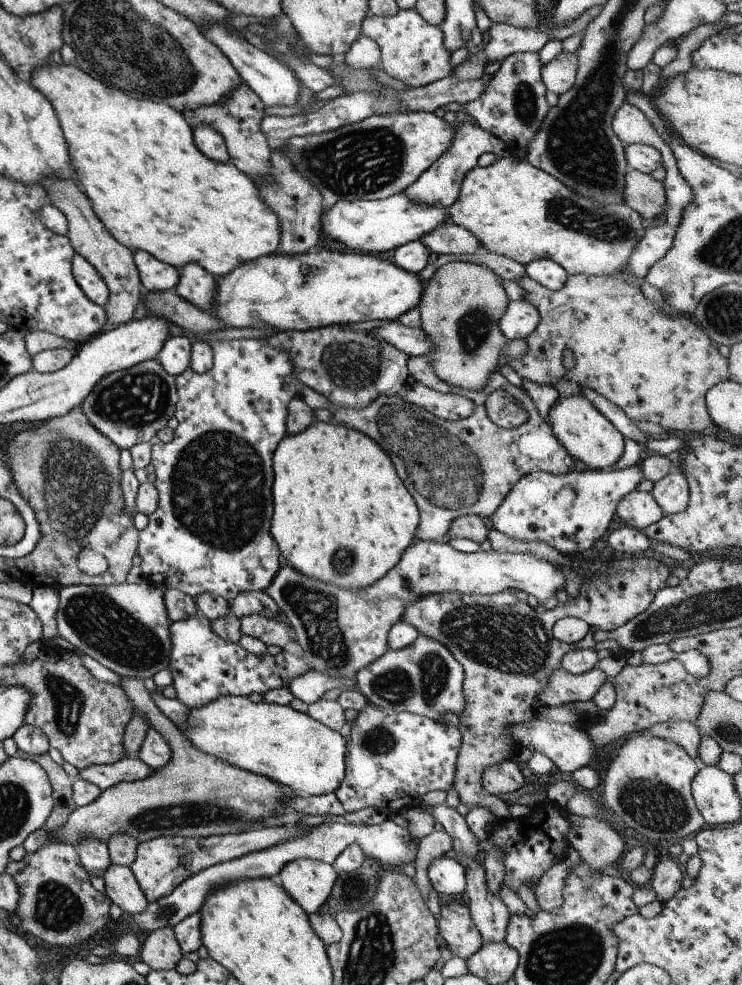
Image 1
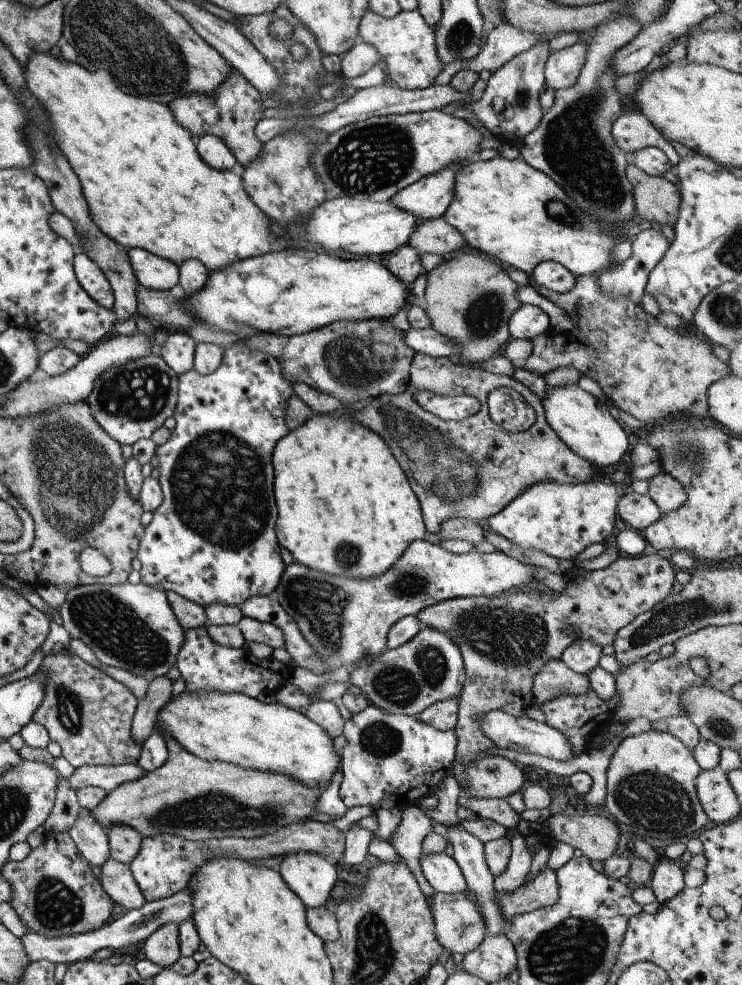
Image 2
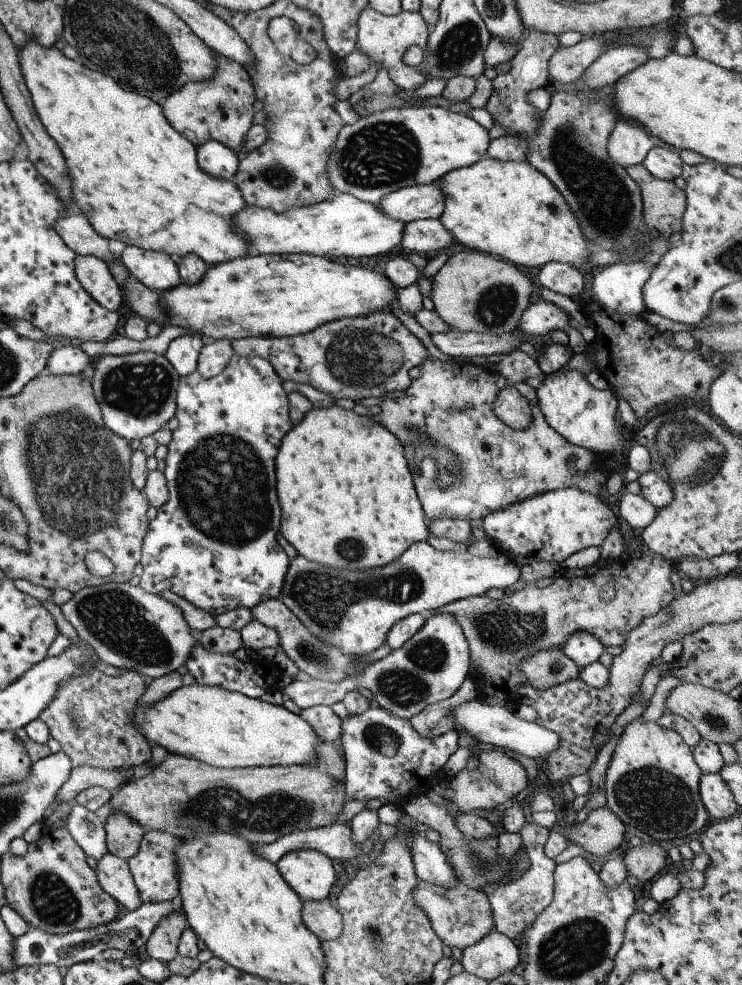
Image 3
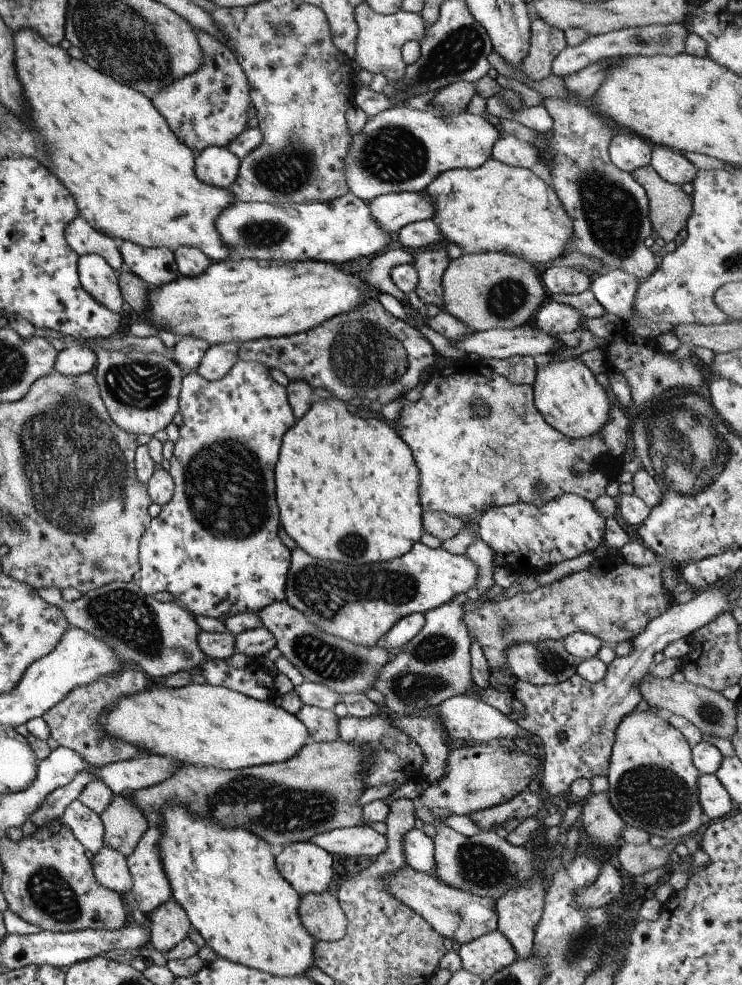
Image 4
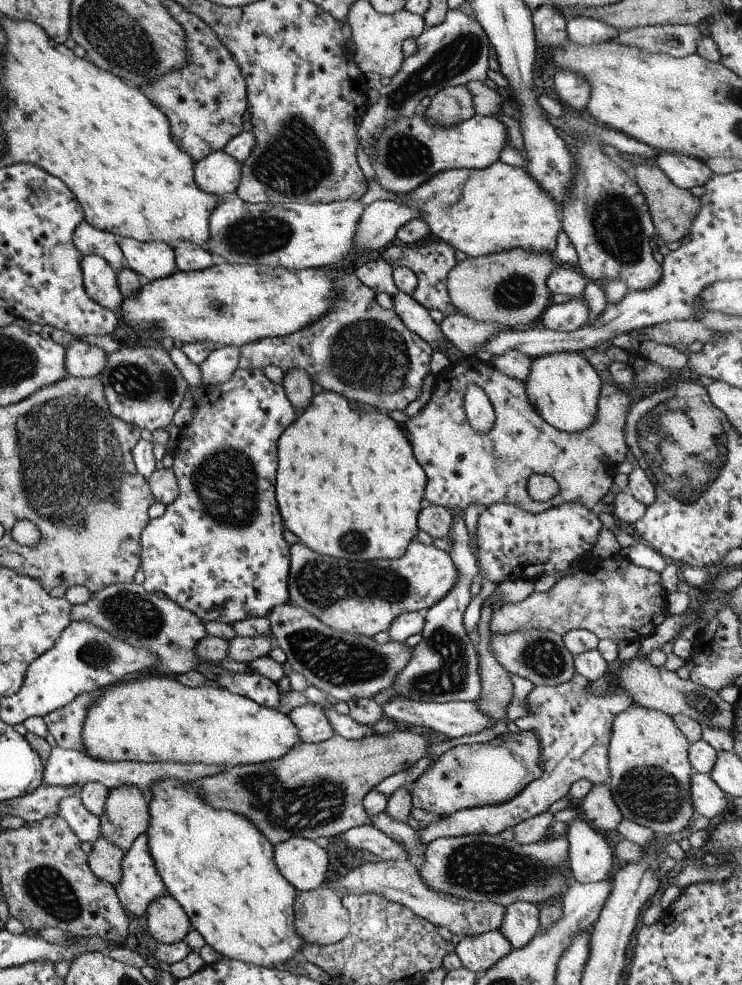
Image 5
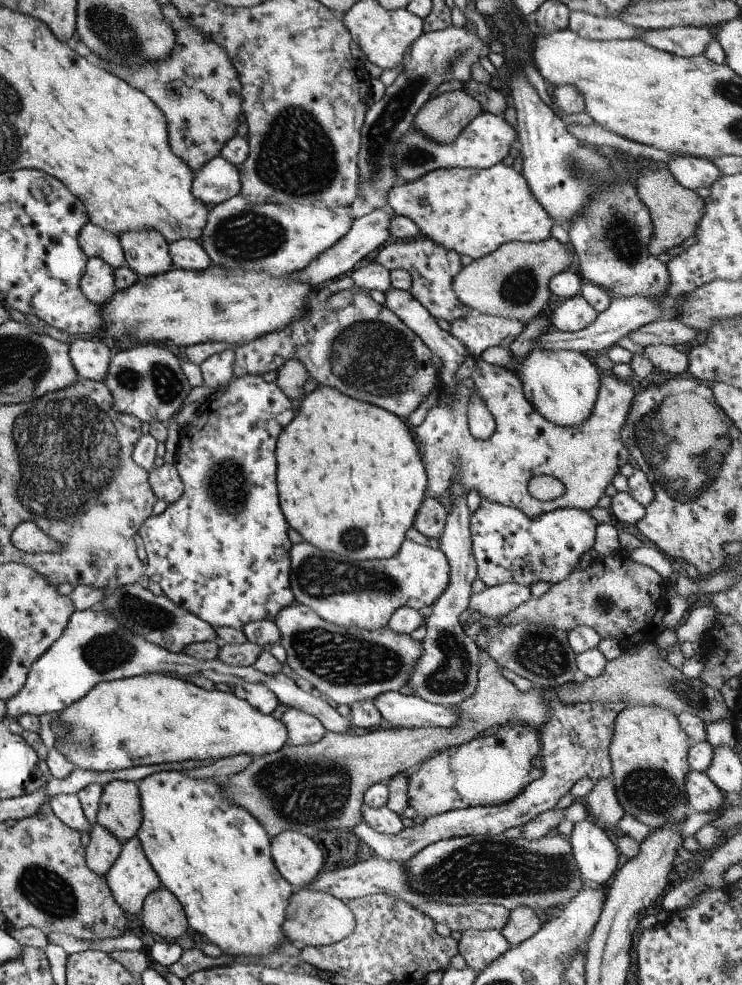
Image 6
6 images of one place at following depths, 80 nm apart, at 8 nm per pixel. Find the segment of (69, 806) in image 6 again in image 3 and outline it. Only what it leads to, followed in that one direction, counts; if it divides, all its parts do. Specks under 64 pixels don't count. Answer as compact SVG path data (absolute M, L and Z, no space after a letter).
M73 801L63 824L86 855L97 860L107 851L104 824L84 806Z

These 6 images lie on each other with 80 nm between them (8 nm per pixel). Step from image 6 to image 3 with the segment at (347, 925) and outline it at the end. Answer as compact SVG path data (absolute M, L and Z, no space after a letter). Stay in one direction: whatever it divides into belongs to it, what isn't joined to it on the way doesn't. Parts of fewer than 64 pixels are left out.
M328 898L302 901L300 917L320 941L332 941L341 934L342 916Z

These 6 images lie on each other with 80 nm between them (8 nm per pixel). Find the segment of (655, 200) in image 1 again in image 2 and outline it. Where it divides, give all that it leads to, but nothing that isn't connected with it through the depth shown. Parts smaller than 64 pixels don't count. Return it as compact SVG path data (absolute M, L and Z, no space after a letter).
M629 162L626 166L626 177L632 186L632 197L635 205L635 216L646 220L647 224L655 222L655 226L666 226L670 231L674 225L676 216L678 215L678 208L680 205L680 191L678 188L663 177L654 177L645 174L639 167Z

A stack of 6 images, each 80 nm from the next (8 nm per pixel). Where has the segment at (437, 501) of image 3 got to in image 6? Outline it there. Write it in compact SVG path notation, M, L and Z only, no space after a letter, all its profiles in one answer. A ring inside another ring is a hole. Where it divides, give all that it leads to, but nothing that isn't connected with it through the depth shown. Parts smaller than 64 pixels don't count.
M467 356L459 365L455 376L458 386L452 393L452 402L438 402L436 407L426 411L423 422L412 428L412 432L423 458L426 472L426 494L435 498L448 493L448 486L457 481L465 492L477 490L481 499L489 502L501 503L521 510L525 516L536 517L541 513L571 507L587 511L604 494L603 489L609 486L613 477L618 473L619 466L627 463L630 456L620 441L620 428L625 422L634 388L627 381L618 379L614 374L601 373L596 399L589 416L577 426L559 426L543 418L525 400L522 384L517 375L509 369L487 364L480 356ZM465 380L472 385L472 390L483 401L494 420L493 434L487 440L474 439L467 424L467 404L472 393ZM549 475L563 483L564 493L550 501L540 501L527 492L529 479L534 476Z

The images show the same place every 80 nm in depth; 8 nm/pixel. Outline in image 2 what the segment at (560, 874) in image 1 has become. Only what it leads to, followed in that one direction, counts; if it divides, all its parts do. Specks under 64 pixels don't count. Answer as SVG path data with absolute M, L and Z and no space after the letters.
M544 867L537 873L533 873L531 878L526 881L526 884L521 883L517 888L509 892L502 892L494 894L494 902L498 906L500 915L507 921L505 926L508 926L509 920L515 915L522 915L523 913L530 913L535 909L540 909L546 906L551 906L558 897L558 884L556 874L549 867Z

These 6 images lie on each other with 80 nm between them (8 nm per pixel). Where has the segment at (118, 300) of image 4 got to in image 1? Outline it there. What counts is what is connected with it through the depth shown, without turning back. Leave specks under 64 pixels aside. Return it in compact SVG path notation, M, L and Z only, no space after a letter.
M75 253L71 259L71 272L81 292L96 305L104 306L108 301L108 288L99 273L81 255Z

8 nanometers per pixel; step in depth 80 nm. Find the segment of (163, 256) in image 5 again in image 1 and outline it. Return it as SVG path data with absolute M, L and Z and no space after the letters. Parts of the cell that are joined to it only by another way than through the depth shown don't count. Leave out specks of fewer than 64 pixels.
M142 250L132 251L142 291L161 292L178 283L179 270Z

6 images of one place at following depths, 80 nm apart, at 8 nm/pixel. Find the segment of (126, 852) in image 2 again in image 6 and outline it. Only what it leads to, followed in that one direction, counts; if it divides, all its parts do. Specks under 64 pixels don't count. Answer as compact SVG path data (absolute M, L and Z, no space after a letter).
M112 780L102 785L96 823L106 828L121 844L134 837L141 822L138 788L133 781Z

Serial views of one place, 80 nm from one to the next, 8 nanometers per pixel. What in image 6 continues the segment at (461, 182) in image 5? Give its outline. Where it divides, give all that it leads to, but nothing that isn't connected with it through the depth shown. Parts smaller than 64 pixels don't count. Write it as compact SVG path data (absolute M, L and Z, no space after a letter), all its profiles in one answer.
M502 163L483 170L435 169L415 180L397 182L386 193L386 201L391 212L413 221L421 236L473 261L509 241L544 241L553 226L553 219L533 198L521 173Z

